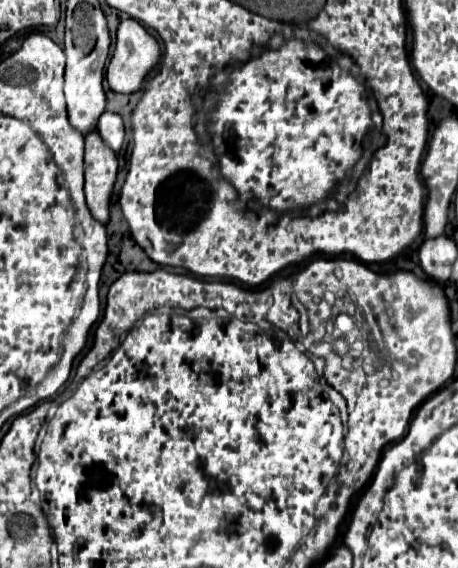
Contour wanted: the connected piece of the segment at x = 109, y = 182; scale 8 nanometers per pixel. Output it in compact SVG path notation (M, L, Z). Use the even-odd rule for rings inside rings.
M98 134L86 138L86 154L84 154L84 174L86 174L86 202L92 216L100 224L108 224L110 220L110 198L116 182L118 160L112 156L112 150L100 142Z

